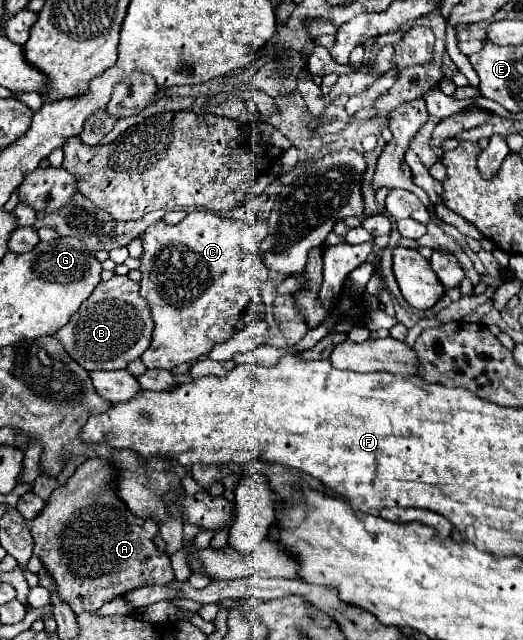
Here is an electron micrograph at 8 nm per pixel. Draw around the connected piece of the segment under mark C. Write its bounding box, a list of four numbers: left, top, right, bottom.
[140,211,266,369]

